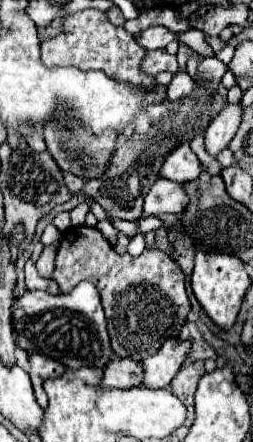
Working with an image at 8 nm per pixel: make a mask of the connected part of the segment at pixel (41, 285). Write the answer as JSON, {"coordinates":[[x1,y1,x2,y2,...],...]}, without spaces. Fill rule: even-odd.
{"coordinates":[[26,261,24,271,26,271,26,287,28,289,44,289,44,291,50,291,52,283,48,279,44,279,44,277,38,275,38,271,36,271,36,267,34,267,32,261]]}

